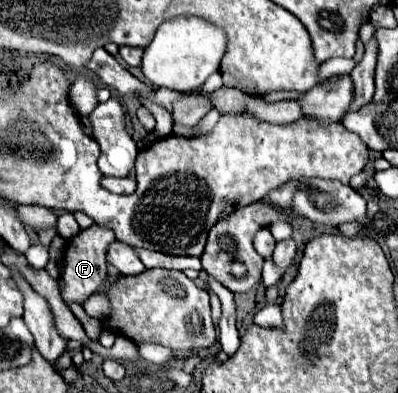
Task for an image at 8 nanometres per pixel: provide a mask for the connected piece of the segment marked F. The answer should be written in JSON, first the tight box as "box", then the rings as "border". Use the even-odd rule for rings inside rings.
{"box":[60,224,114,304],"border":[[[98,224],[90,226],[85,230],[80,230],[78,236],[70,238],[64,246],[64,254],[60,260],[60,280],[62,284],[62,298],[64,302],[70,304],[84,304],[92,294],[96,294],[100,290],[100,286],[104,284],[106,276],[108,276],[108,260],[106,260],[106,250],[108,246],[114,242],[114,232],[106,230]]]}

